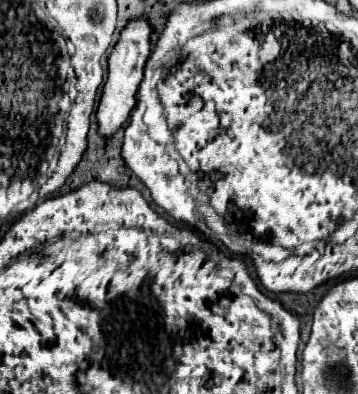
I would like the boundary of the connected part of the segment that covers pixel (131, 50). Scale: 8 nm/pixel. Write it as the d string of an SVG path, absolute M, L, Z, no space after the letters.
M131 20L127 28L121 32L121 40L117 42L117 46L113 48L109 56L109 78L107 78L101 104L97 110L97 122L99 122L101 136L113 134L129 118L135 106L135 94L143 80L143 66L149 56L149 34L151 34L151 28L147 20Z

